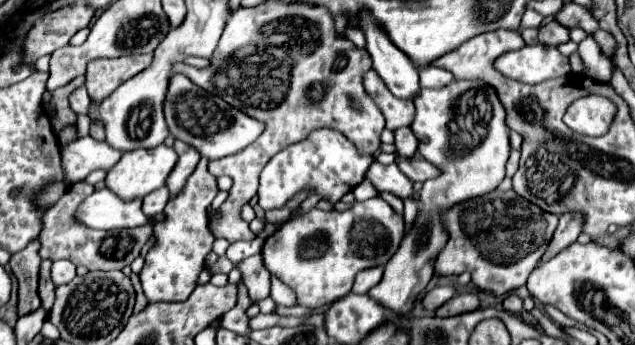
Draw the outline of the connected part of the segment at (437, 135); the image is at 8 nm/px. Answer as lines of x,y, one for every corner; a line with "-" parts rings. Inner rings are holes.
482,79
452,81
442,89
422,89
416,97
416,119
412,121
412,131
418,139
420,153
426,161
442,169
438,179
424,183
418,201
418,217
412,229
404,235
400,249
386,263
382,281
372,287
370,295
380,305
392,309
398,315
408,315
414,299
434,275
432,261
444,247
448,233
440,225
440,211
448,209
460,201
486,195
498,187
506,175
506,161
510,155
510,139
506,125
506,111
500,103
496,91
488,87
-
452,121
458,125
458,135
468,135
474,141
452,145

